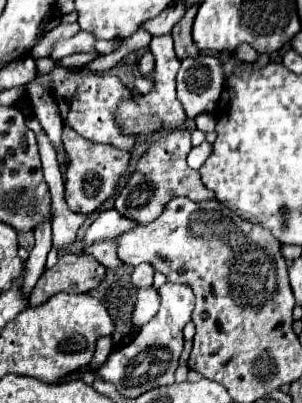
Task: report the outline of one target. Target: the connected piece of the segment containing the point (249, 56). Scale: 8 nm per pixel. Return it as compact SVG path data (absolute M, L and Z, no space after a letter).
M240 44L234 54L236 54L236 58L242 60L242 62L256 62L256 58L258 58L258 52L256 52L250 44Z

